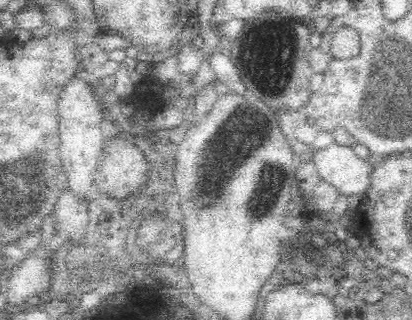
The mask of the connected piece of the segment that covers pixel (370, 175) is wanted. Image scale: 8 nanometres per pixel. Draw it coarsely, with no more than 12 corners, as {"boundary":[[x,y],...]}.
{"boundary":[[333,141],[313,150],[320,178],[340,195],[366,196],[378,159]]}

